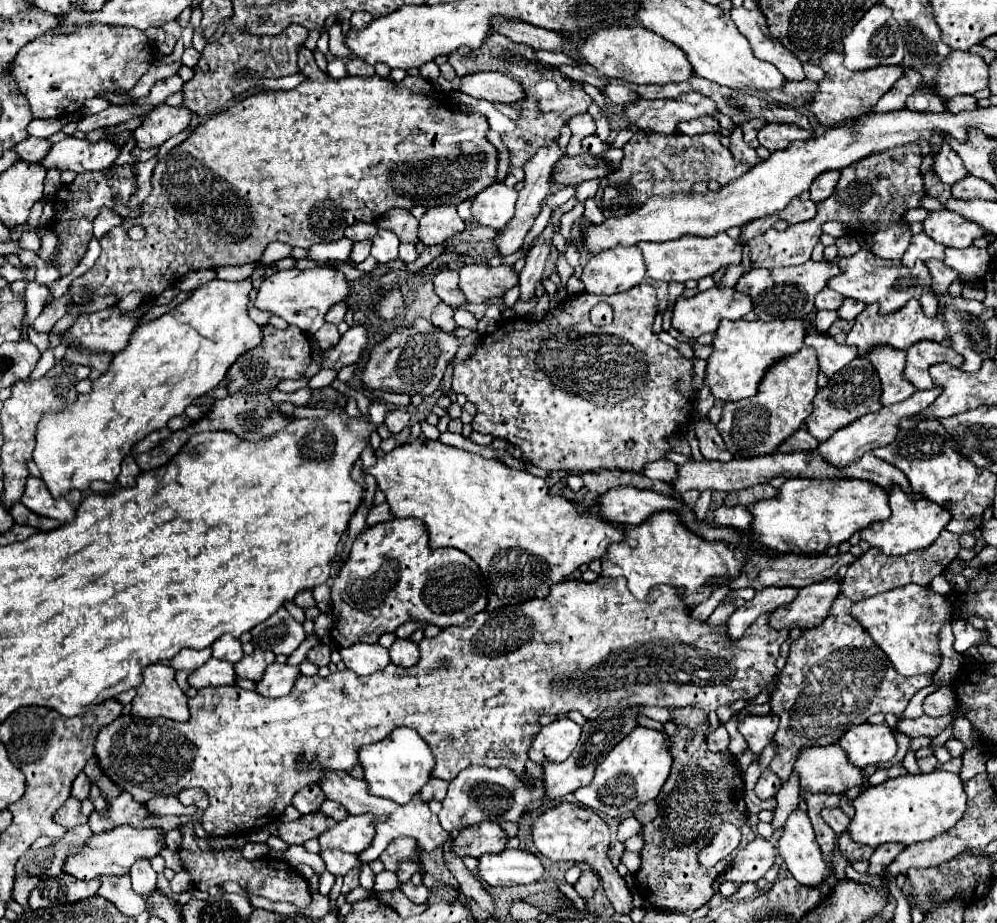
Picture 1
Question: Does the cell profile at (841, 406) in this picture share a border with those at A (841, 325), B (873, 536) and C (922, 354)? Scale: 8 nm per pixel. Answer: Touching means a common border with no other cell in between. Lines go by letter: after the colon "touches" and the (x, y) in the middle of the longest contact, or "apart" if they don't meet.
A: apart
B: apart
C: apart

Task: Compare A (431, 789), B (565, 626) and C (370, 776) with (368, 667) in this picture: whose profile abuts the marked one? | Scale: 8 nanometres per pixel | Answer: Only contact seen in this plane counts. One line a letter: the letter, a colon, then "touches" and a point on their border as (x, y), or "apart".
A: apart
B: touches (369, 674)
C: apart

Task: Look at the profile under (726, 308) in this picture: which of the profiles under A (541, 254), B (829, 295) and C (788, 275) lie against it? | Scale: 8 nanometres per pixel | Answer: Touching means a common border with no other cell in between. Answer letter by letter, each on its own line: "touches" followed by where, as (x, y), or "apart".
A: apart
B: apart
C: touches (745, 295)

